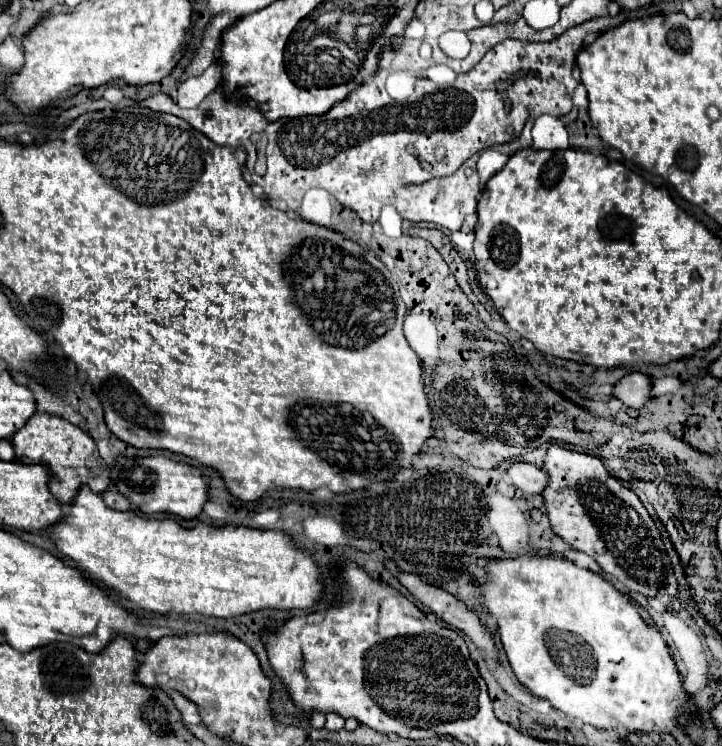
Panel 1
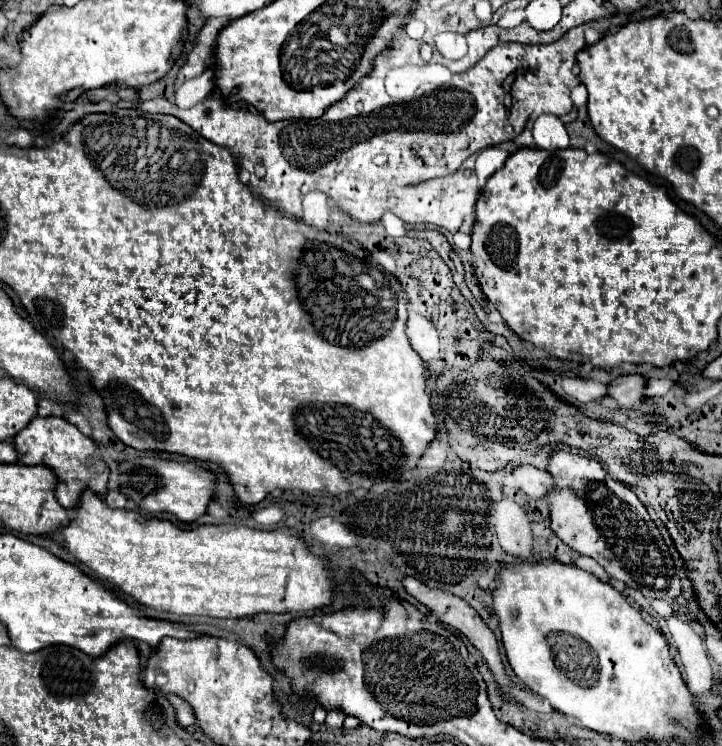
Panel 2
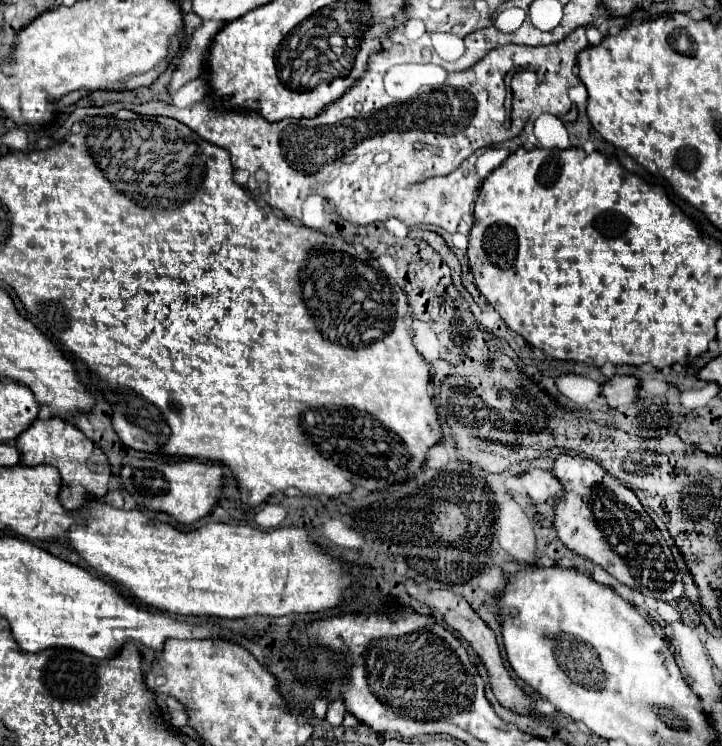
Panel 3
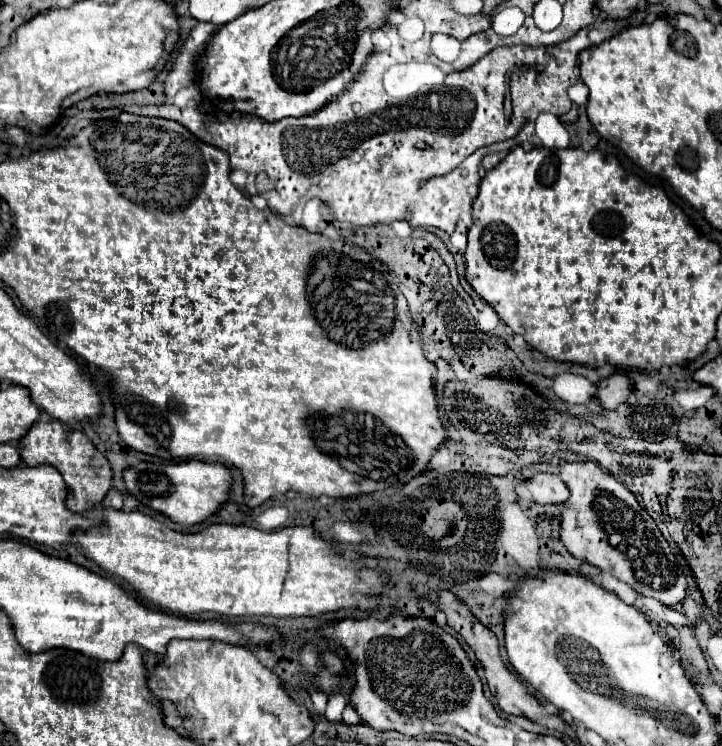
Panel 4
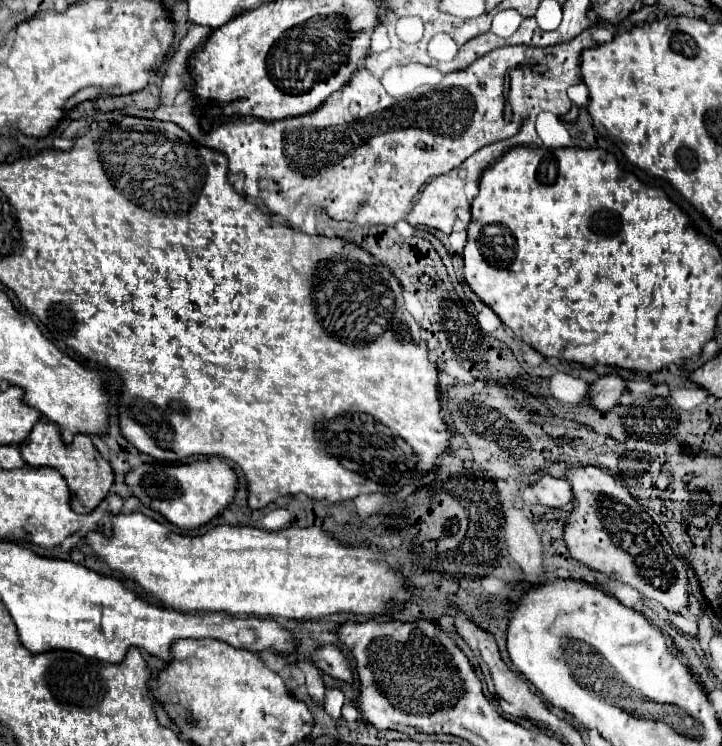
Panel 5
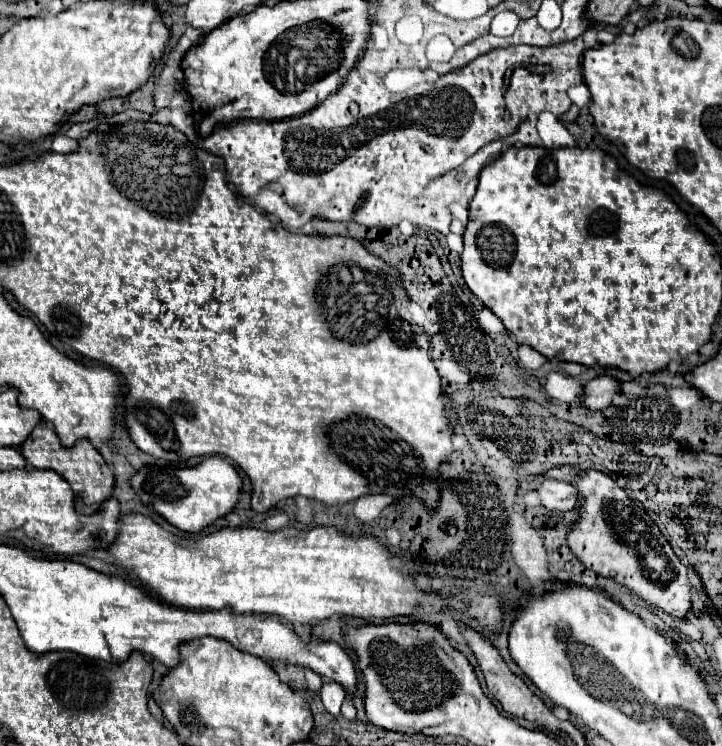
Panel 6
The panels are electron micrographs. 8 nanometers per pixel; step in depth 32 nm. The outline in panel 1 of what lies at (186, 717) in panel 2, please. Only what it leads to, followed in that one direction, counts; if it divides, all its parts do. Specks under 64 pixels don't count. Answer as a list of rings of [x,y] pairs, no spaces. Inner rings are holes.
[[[173,691],[170,694],[170,697],[172,698],[175,706],[178,708],[178,710],[182,714],[182,719],[185,725],[204,726],[204,723],[202,722],[201,716],[198,712],[198,708],[193,702],[185,698],[183,695],[181,695],[177,691]]]

